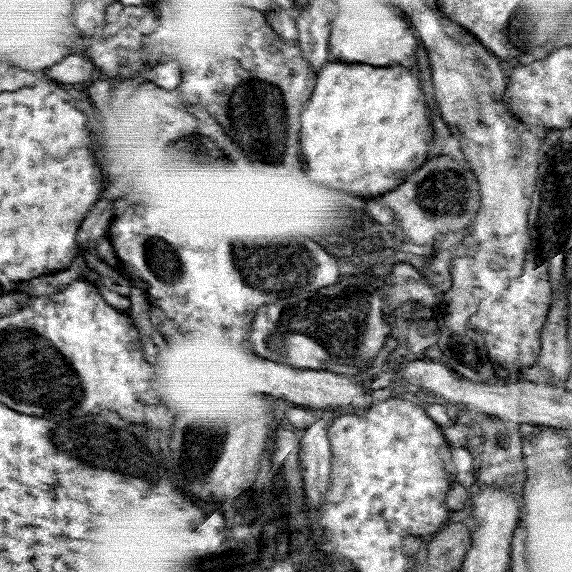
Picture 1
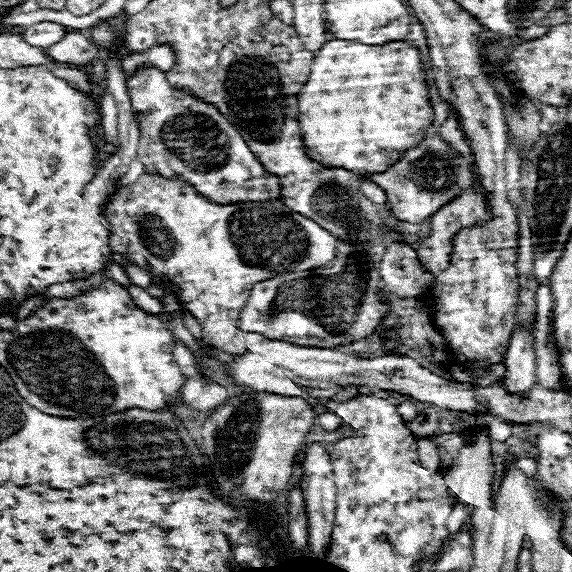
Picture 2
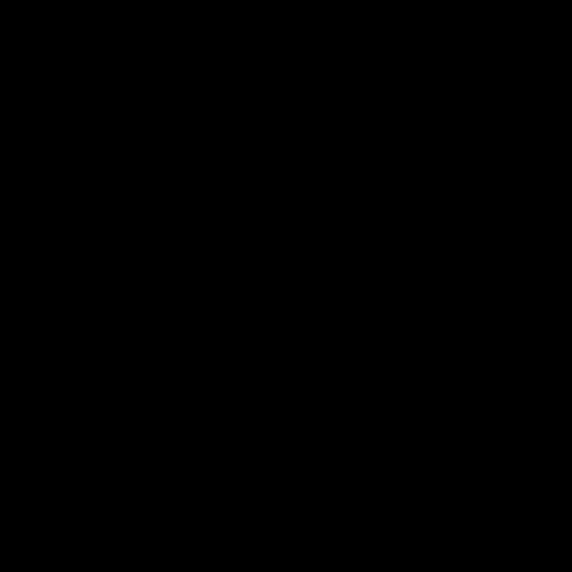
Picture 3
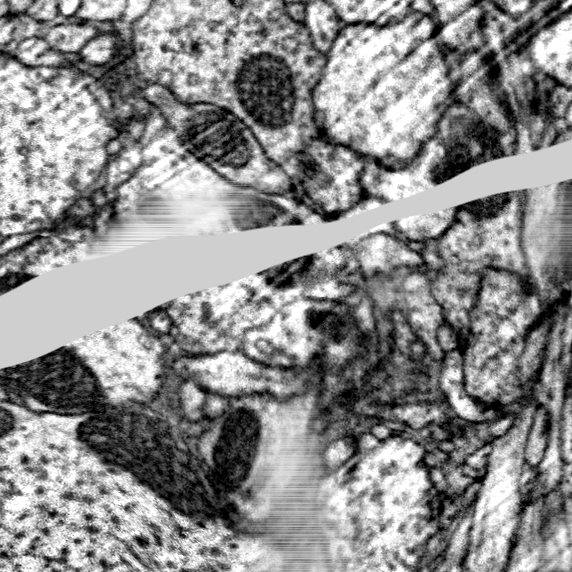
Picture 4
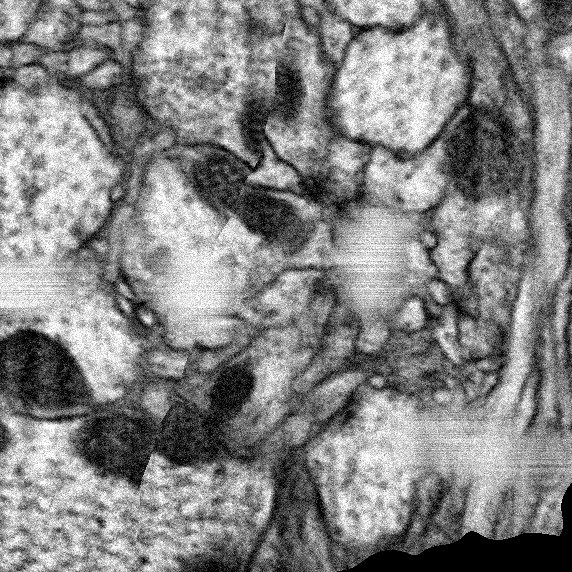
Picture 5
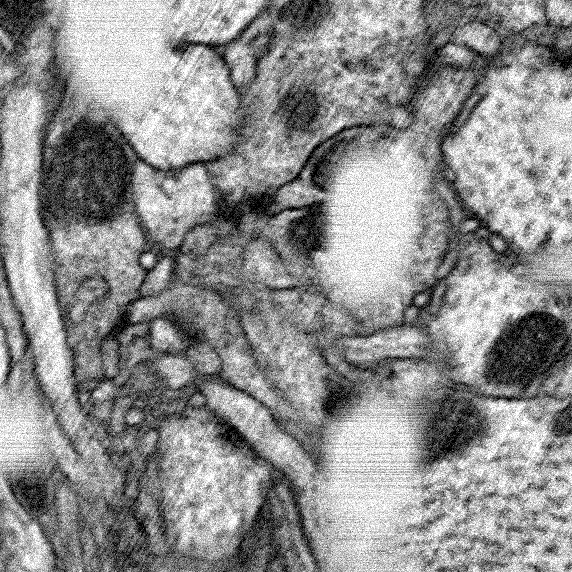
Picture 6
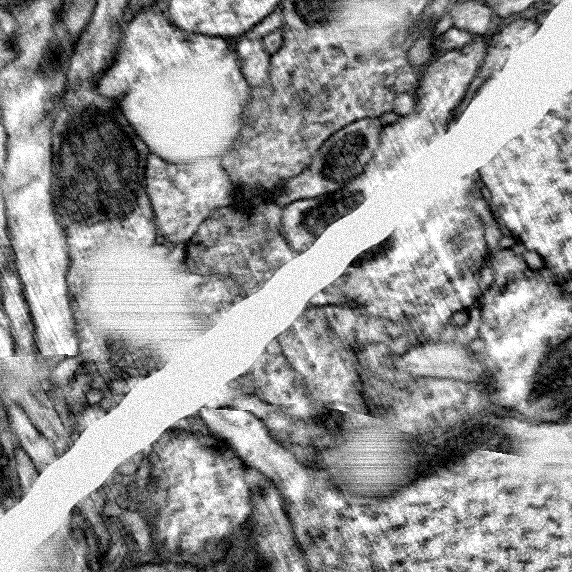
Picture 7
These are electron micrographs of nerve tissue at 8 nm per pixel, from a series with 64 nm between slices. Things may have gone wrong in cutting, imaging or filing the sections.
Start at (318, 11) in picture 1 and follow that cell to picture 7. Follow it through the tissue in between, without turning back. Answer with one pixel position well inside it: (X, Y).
(253, 62)

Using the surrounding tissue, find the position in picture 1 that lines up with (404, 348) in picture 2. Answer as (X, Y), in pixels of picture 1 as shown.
(435, 351)

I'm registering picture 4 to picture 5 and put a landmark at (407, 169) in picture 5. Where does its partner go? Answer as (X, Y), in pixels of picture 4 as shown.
(400, 179)

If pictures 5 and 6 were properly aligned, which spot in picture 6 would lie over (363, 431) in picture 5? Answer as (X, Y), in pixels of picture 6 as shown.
(212, 451)

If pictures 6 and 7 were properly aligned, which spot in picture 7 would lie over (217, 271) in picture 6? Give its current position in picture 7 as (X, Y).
(226, 260)

